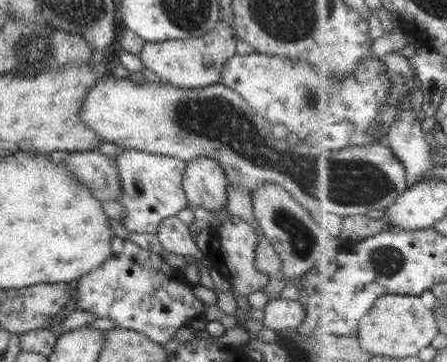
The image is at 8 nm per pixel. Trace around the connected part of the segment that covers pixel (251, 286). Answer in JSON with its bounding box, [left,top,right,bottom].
[204,216,268,296]

